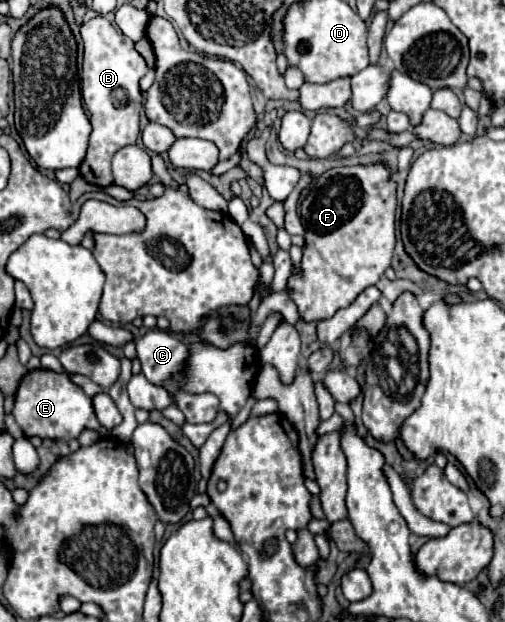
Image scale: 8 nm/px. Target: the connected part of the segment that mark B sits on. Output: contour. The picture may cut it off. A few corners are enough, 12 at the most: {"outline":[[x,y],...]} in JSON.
{"outline":[[103,16],[81,24],[81,94],[93,126],[79,174],[113,184],[139,136],[147,74]]}

